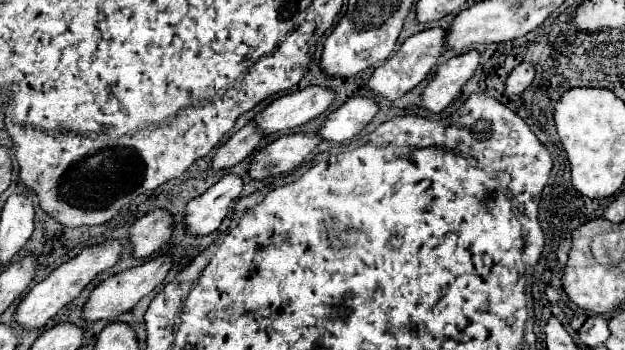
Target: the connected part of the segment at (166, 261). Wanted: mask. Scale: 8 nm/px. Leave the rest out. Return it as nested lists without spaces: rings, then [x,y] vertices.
[[[159,256],[159,258],[149,258],[145,260],[143,264],[135,266],[135,268],[129,268],[121,274],[115,274],[111,278],[107,278],[105,282],[101,282],[89,296],[87,304],[83,306],[83,318],[89,320],[89,322],[95,322],[95,320],[107,320],[107,322],[113,322],[117,320],[119,314],[125,314],[129,310],[133,310],[133,306],[143,298],[147,296],[153,288],[157,288],[167,272],[171,270],[171,258],[169,256]]]

